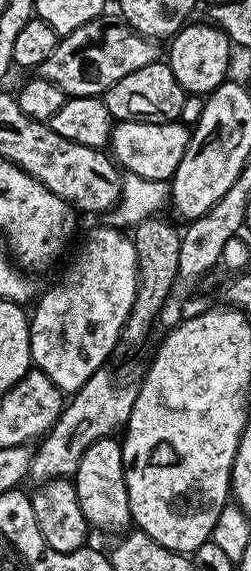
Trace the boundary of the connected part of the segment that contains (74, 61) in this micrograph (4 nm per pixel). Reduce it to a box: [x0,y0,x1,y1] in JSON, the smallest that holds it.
[38,18,157,97]

